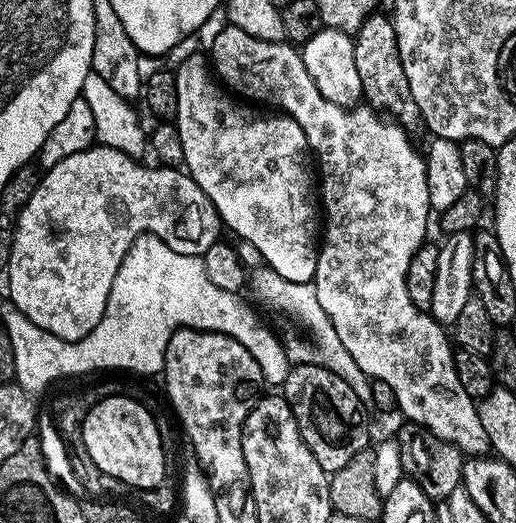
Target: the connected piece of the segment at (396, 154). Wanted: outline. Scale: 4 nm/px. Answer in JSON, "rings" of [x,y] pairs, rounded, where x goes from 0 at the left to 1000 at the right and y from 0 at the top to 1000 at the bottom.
{"rings":[[[440,48],[422,63],[422,71],[415,75],[413,86],[407,92],[407,128],[415,138],[417,149],[444,176],[463,184],[467,191],[486,193],[496,201],[529,197],[535,203],[529,207],[541,208],[570,231],[578,231],[578,239],[585,239],[585,254],[593,254],[599,291],[607,298],[620,296],[620,319],[616,312],[616,380],[624,390],[626,417],[630,411],[636,421],[630,426],[626,421],[624,426],[624,463],[616,472],[612,532],[609,539],[612,558],[616,560],[616,583],[624,583],[624,591],[632,591],[632,598],[647,621],[647,637],[655,637],[655,652],[663,652],[671,675],[678,675],[678,683],[703,706],[707,717],[721,725],[738,725],[748,728],[748,736],[756,736],[756,744],[767,761],[773,792],[783,792],[781,799],[789,807],[804,809],[808,816],[820,820],[829,832],[847,832],[857,843],[880,849],[890,862],[899,864],[901,872],[948,868],[950,857],[946,837],[942,836],[942,820],[934,820],[934,805],[922,788],[924,765],[915,763],[911,751],[903,751],[903,744],[895,744],[895,728],[888,728],[888,713],[880,706],[880,690],[876,688],[880,663],[872,654],[870,642],[864,639],[862,627],[847,618],[828,593],[806,587],[802,576],[795,576],[795,560],[787,560],[787,541],[783,537],[787,514],[793,512],[795,491],[826,461],[828,449],[822,447],[829,442],[829,411],[833,413],[833,398],[829,394],[833,369],[826,354],[822,296],[816,291],[806,291],[804,277],[791,268],[797,266],[793,252],[785,250],[773,235],[746,224],[734,210],[711,201],[672,207],[647,201],[647,193],[632,193],[632,185],[624,185],[624,178],[616,178],[616,163],[609,163],[609,155],[601,155],[601,140],[593,140],[587,103],[556,78],[508,78],[500,71],[484,71],[484,63],[475,63],[471,55]]]}

